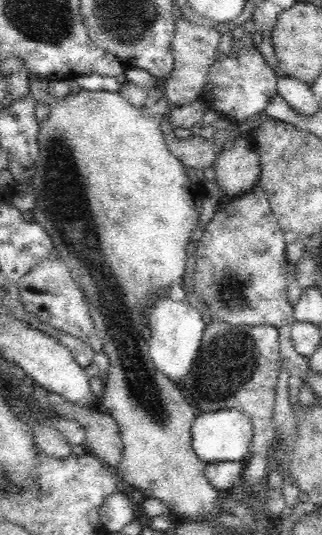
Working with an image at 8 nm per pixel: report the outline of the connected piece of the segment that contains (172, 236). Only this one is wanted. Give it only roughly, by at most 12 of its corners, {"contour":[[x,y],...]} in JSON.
{"contour":[[80,90],[40,122],[34,219],[108,355],[120,479],[219,508],[142,318],[202,195],[160,116]]}

